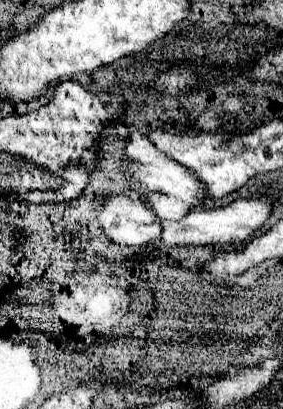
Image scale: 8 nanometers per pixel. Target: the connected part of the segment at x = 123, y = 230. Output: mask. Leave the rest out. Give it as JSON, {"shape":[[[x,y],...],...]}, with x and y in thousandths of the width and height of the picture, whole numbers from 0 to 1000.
{"shape":[[[484,474],[371,479],[343,509],[343,543],[399,597],[498,601],[569,572],[562,533],[512,509]]]}

